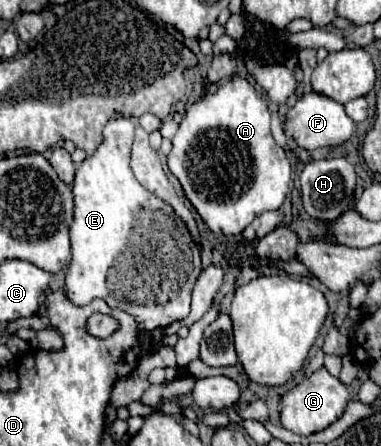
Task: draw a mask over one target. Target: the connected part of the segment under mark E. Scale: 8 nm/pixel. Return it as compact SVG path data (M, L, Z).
M119 117L105 125L103 143L75 171L73 181L73 223L71 223L71 263L65 277L67 297L75 305L85 305L95 297L105 299L111 307L129 309L145 327L175 323L191 311L191 289L201 273L201 249L191 237L185 221L169 203L147 191L131 171L131 145L135 139L137 119Z

